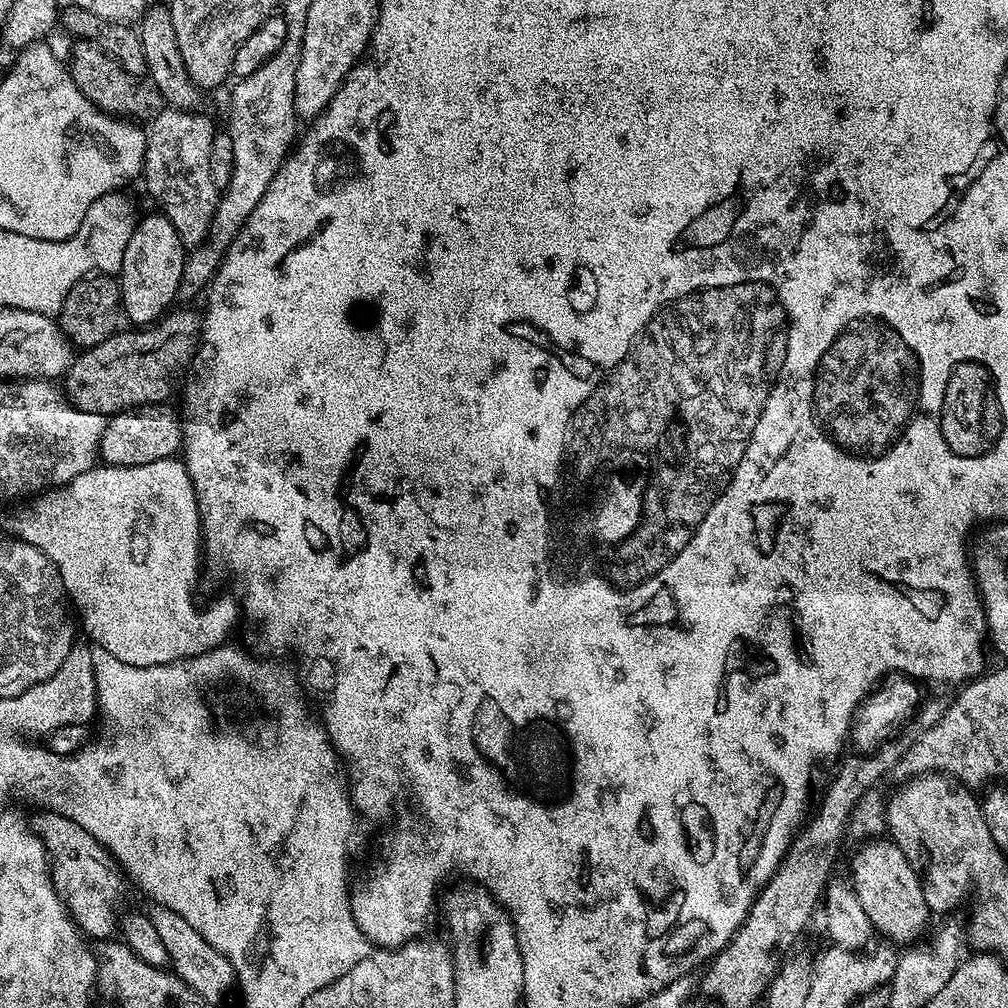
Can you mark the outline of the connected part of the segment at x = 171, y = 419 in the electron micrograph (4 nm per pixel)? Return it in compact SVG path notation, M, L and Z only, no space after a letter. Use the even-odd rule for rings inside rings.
M166 402L146 404L110 416L98 445L99 459L109 467L124 468L177 455L183 445L183 423L177 409L175 412L168 405Z

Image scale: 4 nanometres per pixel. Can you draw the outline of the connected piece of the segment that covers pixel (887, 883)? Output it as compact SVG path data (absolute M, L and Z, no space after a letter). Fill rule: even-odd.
M872 838L861 844L864 845L852 856L850 883L858 902L862 902L862 910L866 910L866 918L870 918L873 929L893 945L915 945L929 931L930 917L920 874L890 838Z

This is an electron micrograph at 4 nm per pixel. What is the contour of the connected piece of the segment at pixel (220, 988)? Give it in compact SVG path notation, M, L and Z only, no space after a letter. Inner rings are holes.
M155 905L152 908L152 910L149 909L148 915L166 947L171 969L196 993L202 994L202 998L206 998L215 1006L219 1005L220 1000L227 998L228 991L233 991L236 982L232 963L221 952L214 950L214 946L210 946L210 942L206 942L206 938L203 938L186 918L182 918L180 914L174 914L164 905Z

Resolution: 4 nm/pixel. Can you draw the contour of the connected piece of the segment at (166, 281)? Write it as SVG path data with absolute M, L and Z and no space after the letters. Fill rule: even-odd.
M156 214L156 216L140 216L138 223L135 228L133 228L130 234L130 242L126 242L126 254L122 254L122 266L120 267L118 273L118 283L120 286L120 306L122 309L122 316L125 321L129 320L132 326L151 326L156 324L158 320L166 312L173 307L172 299L176 296L176 291L181 291L182 285L184 283L184 258L186 255L186 247L183 240L179 238L178 231L175 230L174 226L169 222L167 217L163 214Z

